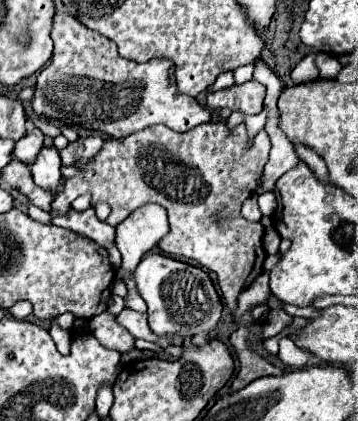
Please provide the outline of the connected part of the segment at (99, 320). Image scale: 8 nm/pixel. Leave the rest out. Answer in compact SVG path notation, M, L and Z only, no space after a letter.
M103 311L101 315L89 321L89 327L91 327L91 333L97 337L97 341L103 347L115 349L119 353L133 349L133 337L117 323L117 317L113 313Z

